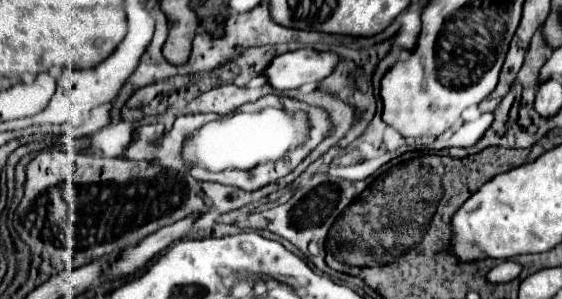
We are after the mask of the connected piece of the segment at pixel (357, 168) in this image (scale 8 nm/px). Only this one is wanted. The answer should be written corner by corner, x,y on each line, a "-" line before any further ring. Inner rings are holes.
395,151
393,153
383,153
375,159
367,159
367,161
361,161
361,163
355,163
355,165
347,165
347,167
331,167
329,169
329,175
335,175
335,177
341,177
341,179
349,179
349,181
359,181
359,179
367,179
369,175
373,175
383,163
387,163
389,159
395,157

